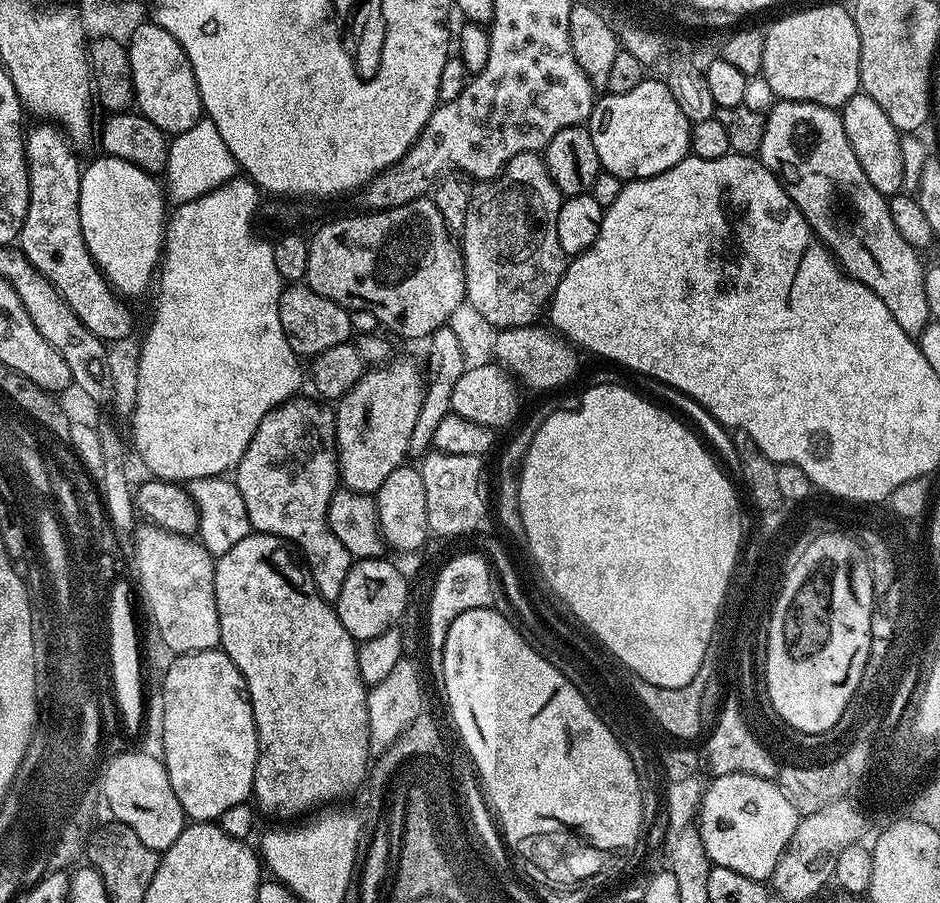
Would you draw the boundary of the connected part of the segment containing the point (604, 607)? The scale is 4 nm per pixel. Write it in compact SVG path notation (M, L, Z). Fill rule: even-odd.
M596 384L593 388L588 388L581 394L580 405L577 408L564 408L561 412L558 412L558 410L550 412L549 417L538 428L538 432L534 434L533 441L530 442L529 452L526 454L520 470L520 506L522 526L525 527L524 540L528 544L529 550L532 551L532 556L536 559L536 564L540 567L540 572L544 575L545 582L560 595L561 602L589 628L585 629L609 653L616 656L634 674L640 675L646 682L650 682L659 688L686 686L686 682L690 682L694 678L694 674L698 674L698 670L705 667L705 657L708 655L707 644L711 640L712 632L715 631L712 616L716 616L716 604L720 604L720 592L724 592L724 580L728 580L728 568L732 568L733 552L736 552L736 500L732 500L732 488L728 488L728 484L724 484L724 480L720 480L720 476L716 476L716 471L720 467L721 465L717 461L712 461L712 456L704 449L703 442L682 421L675 420L670 413L663 412L658 405L651 404L648 400L643 400L638 393L631 392L630 389L623 388L620 384Z

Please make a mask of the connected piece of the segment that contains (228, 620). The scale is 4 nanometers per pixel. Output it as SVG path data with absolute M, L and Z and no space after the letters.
M251 531L248 536L242 538L240 542L235 543L234 548L228 550L218 557L216 560L216 569L214 570L214 598L218 606L218 622L220 623L220 642L219 647L222 651L231 658L234 666L238 666L238 670L244 675L244 681L248 687L248 699L252 701L252 713L254 714L254 722L256 723L256 733L260 739L260 753L256 759L256 769L254 770L254 782L252 783L252 796L257 800L262 807L268 812L298 812L302 808L312 806L322 800L328 800L331 796L336 796L339 792L348 792L351 788L356 788L360 783L365 783L366 777L370 772L370 749L368 747L368 688L362 682L362 674L358 674L358 658L356 650L358 647L357 641L352 639L352 636L346 630L346 626L342 626L342 622L338 618L335 607L329 601L322 598L322 594L318 594L318 590L314 586L311 575L306 571L305 565L294 555L293 549L290 547L287 540L280 536L275 536L269 532Z

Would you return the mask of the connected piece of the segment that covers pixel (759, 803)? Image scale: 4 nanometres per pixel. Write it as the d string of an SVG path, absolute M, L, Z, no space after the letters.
M727 773L724 776L716 776L712 781L713 784L703 789L703 796L700 799L700 806L698 811L698 829L700 831L700 841L702 846L706 850L709 861L717 868L725 868L726 870L738 870L738 874L746 874L746 878L754 878L755 880L764 882L771 877L780 855L784 852L784 848L791 842L791 836L795 832L798 821L798 811L795 805L792 804L792 800L788 797L788 793L777 785L772 788L772 783L766 778L756 777L754 774L748 773Z

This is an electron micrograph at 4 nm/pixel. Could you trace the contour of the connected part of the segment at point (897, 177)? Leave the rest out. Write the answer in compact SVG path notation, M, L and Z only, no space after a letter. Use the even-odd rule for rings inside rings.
M863 90L855 92L842 109L846 138L850 138L850 150L854 150L854 158L858 158L858 166L870 178L870 186L878 190L885 198L895 196L904 188L902 168L902 133L886 118L882 106L874 102Z

